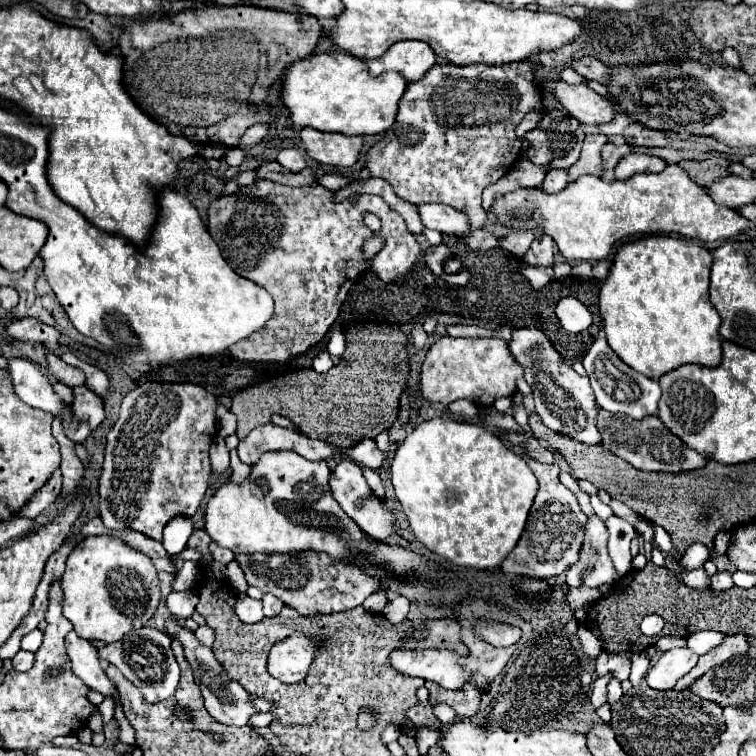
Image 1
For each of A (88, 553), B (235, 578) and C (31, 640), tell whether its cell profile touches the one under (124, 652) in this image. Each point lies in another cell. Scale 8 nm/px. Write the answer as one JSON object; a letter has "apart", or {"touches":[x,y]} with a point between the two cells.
{"A":{"touches":[127,633]},"B":"apart","C":"apart"}

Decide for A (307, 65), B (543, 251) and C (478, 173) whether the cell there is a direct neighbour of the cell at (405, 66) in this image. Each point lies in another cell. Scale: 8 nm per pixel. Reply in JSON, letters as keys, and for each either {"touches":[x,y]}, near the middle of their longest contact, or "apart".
{"A":{"touches":[386,72]},"B":"apart","C":{"touches":[425,73]}}

